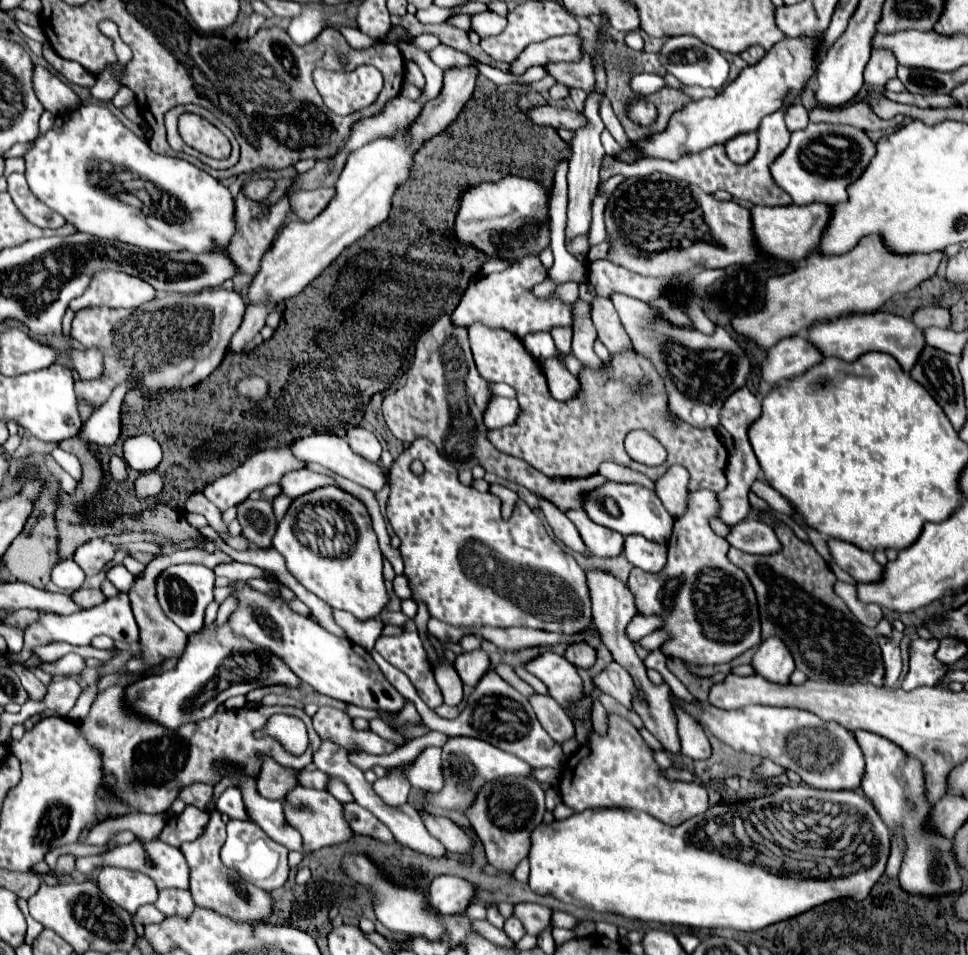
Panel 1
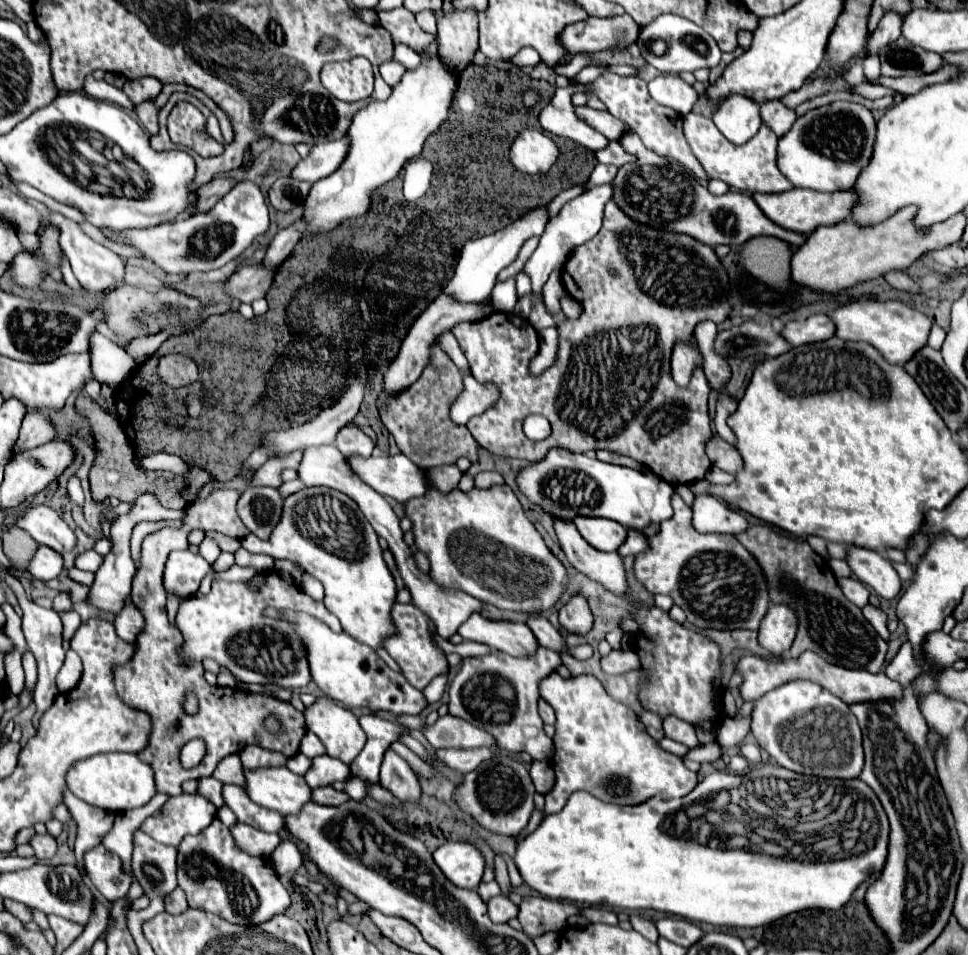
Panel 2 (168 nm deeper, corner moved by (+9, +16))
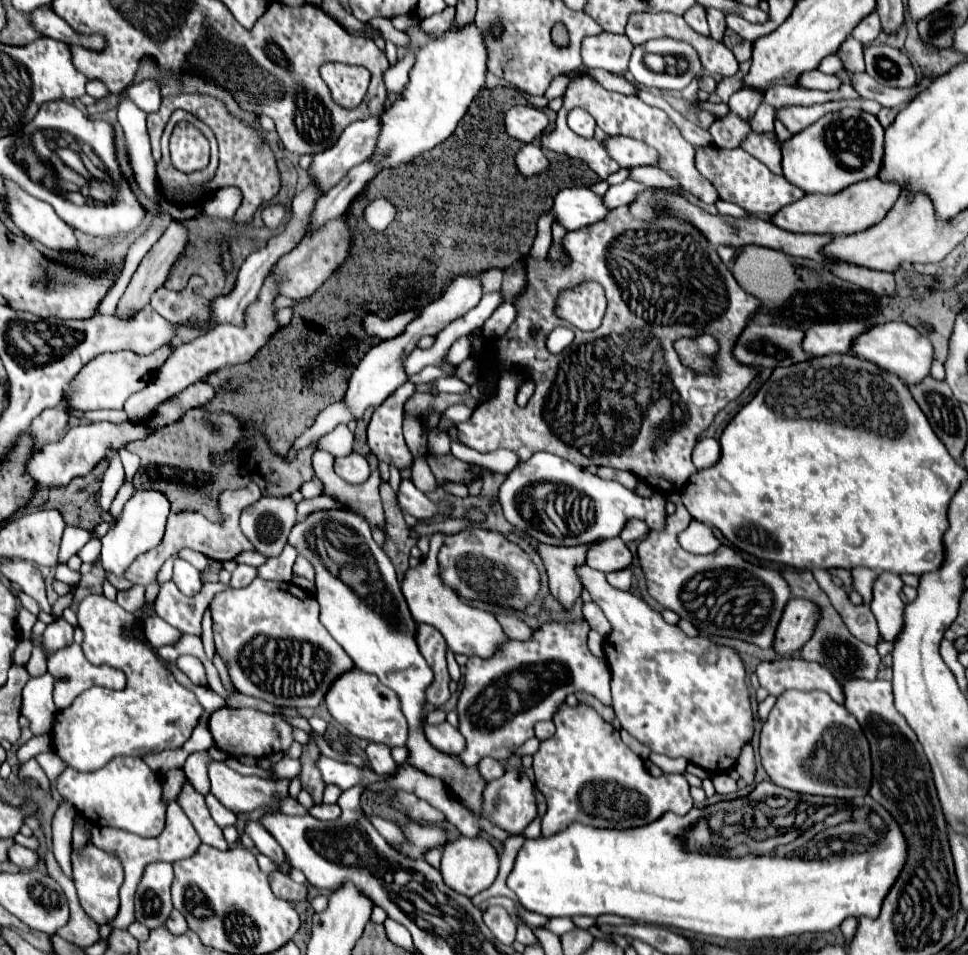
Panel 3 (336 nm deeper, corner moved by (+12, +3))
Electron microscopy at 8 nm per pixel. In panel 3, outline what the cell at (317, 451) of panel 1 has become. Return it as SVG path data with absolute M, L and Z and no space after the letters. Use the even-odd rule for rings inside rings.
M401 479L401 485L399 485L399 491L397 491L395 499L397 499L397 505L399 505L401 511L407 511L409 515L413 515L419 521L429 519L439 511L439 507L435 503L431 503L427 499L427 495L421 493L413 485L411 479Z

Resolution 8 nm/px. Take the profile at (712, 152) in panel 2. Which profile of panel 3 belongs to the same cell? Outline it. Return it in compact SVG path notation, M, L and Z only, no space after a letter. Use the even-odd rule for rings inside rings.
M715 145L709 147L695 147L695 167L697 171L713 183L719 197L743 207L747 213L753 215L773 215L785 205L801 199L805 193L793 187L783 175L771 173L759 159L745 153L745 149L721 149Z

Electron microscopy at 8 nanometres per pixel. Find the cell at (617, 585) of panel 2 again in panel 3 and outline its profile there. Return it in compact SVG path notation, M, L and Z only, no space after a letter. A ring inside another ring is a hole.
M589 565L579 567L579 581L613 625L613 631L603 641L603 651L611 669L613 709L621 727L653 753L685 757L689 763L713 773L733 767L743 743L753 735L753 709L745 683L745 665L737 651L721 647L707 637L687 637L677 625L665 623L661 613L653 611L641 597L611 587L605 575L589 569Z

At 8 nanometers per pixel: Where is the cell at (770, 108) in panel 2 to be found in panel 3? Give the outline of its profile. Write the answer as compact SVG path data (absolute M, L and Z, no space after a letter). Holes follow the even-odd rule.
M775 131L751 133L741 147L759 161L763 161L775 175L781 173L781 143Z

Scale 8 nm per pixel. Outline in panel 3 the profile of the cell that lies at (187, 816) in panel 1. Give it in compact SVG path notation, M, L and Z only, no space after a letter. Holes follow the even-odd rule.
M171 801L169 807L167 807L167 823L165 823L165 829L161 835L157 837L139 837L135 833L127 833L123 829L113 829L113 827L93 827L91 831L91 837L93 837L93 843L95 847L107 851L107 853L115 853L115 857L119 857L121 865L123 865L123 871L125 871L125 881L121 885L121 907L119 907L119 913L113 921L109 921L107 925L111 927L111 931L115 929L121 929L125 931L133 921L135 921L135 909L133 909L133 895L135 895L135 889L137 889L137 883L141 879L141 873L145 869L145 865L153 863L153 861L167 861L167 863L173 863L177 859L183 859L183 857L189 857L191 853L195 853L195 849L199 849L201 845L201 839L193 827L193 823L189 821L189 817L181 811L181 807Z

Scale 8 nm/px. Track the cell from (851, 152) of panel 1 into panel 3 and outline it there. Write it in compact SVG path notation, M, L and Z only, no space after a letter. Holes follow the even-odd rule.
M843 109L827 113L801 133L793 135L781 145L783 151L783 177L803 189L803 193L835 195L853 183L873 179L881 169L883 159L883 127L877 117L857 111Z

